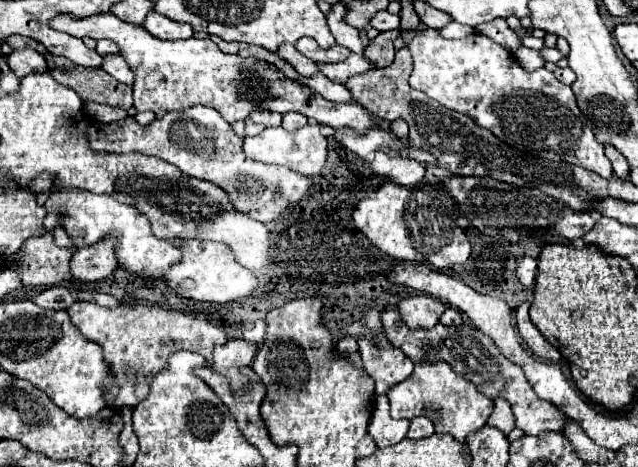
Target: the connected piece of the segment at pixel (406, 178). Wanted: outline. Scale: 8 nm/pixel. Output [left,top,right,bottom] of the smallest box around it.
[371,153,423,187]

